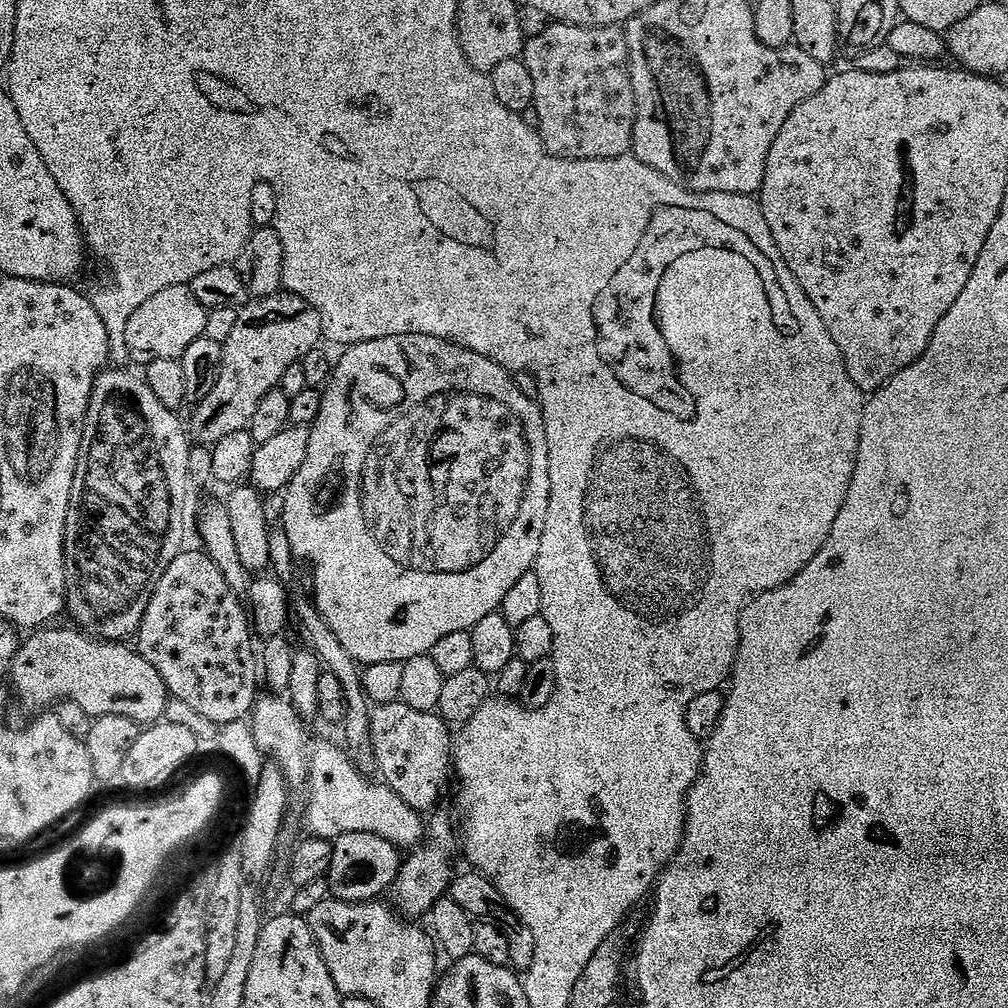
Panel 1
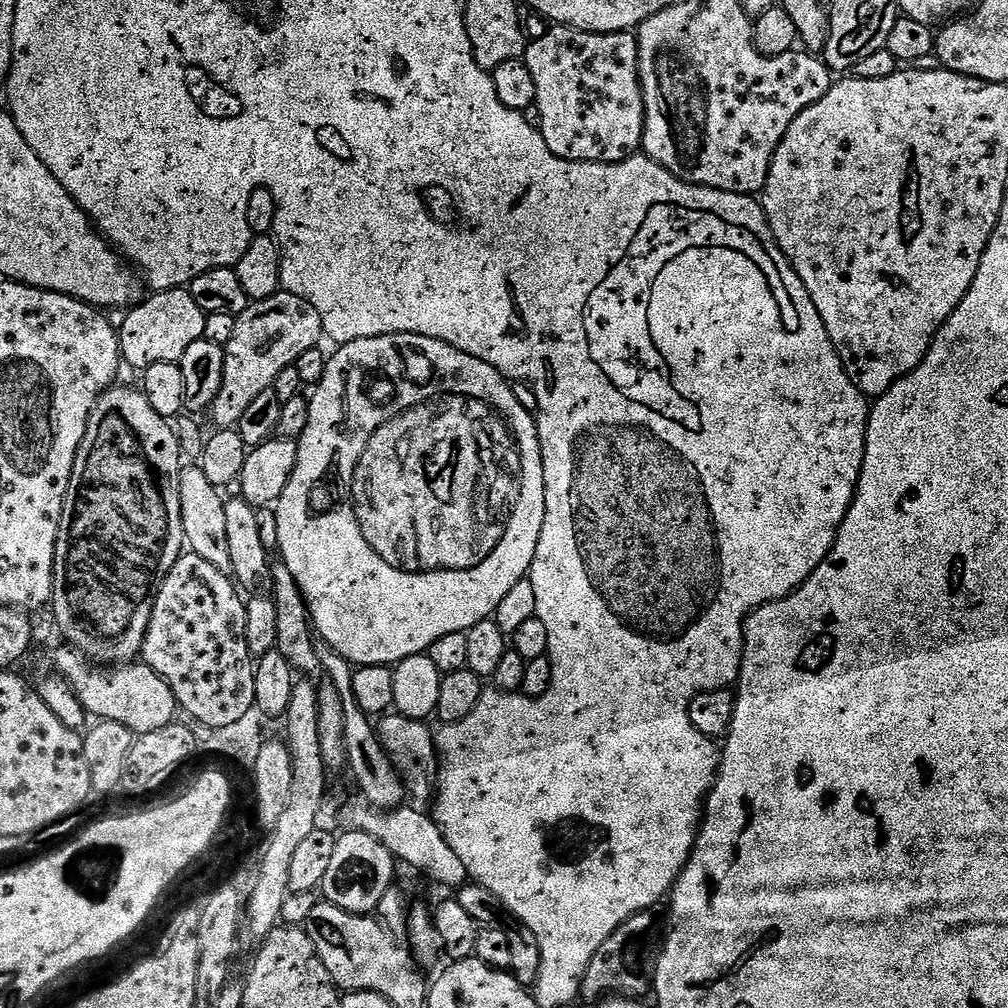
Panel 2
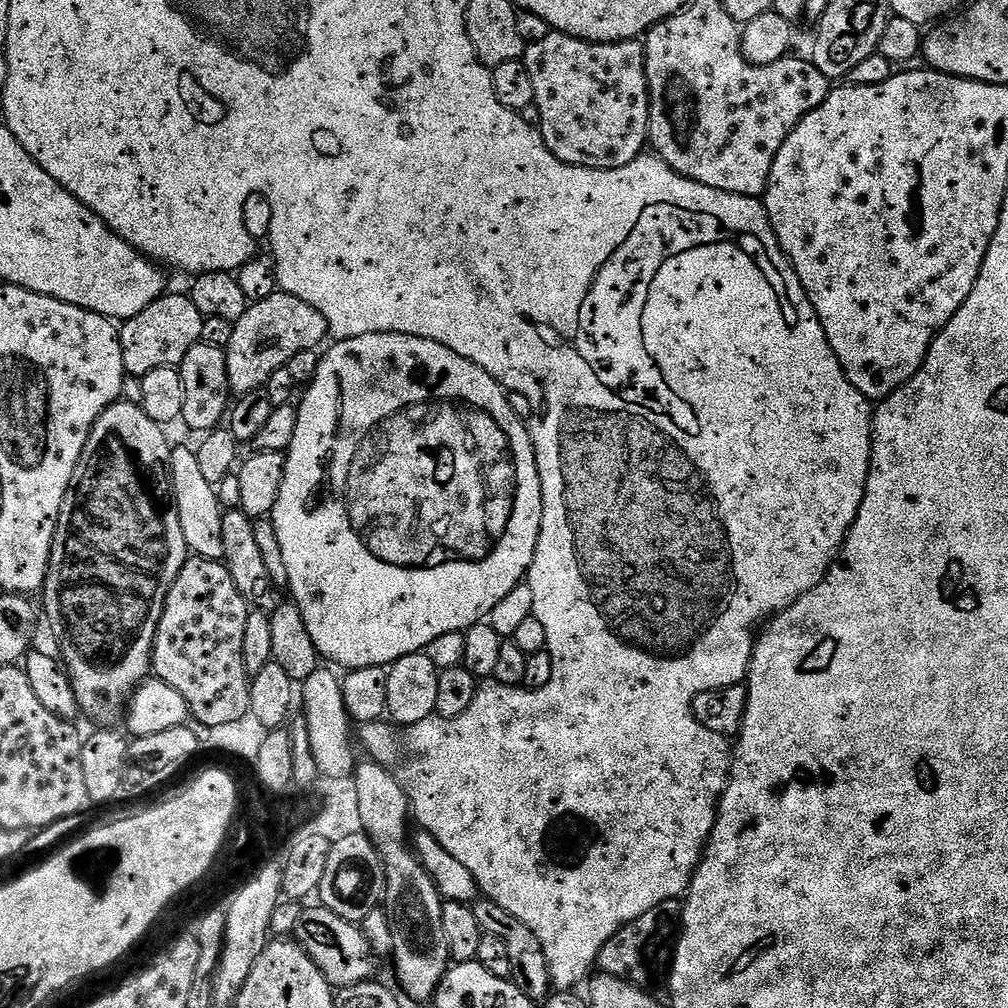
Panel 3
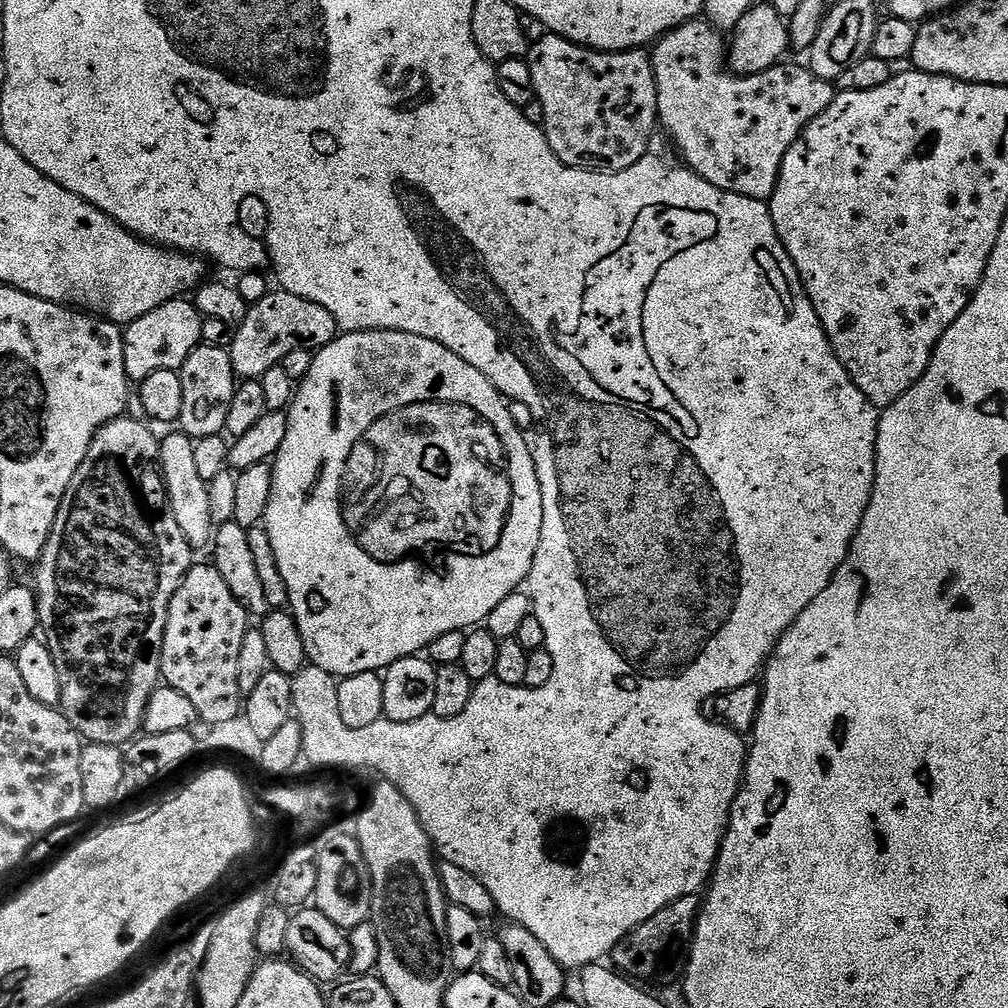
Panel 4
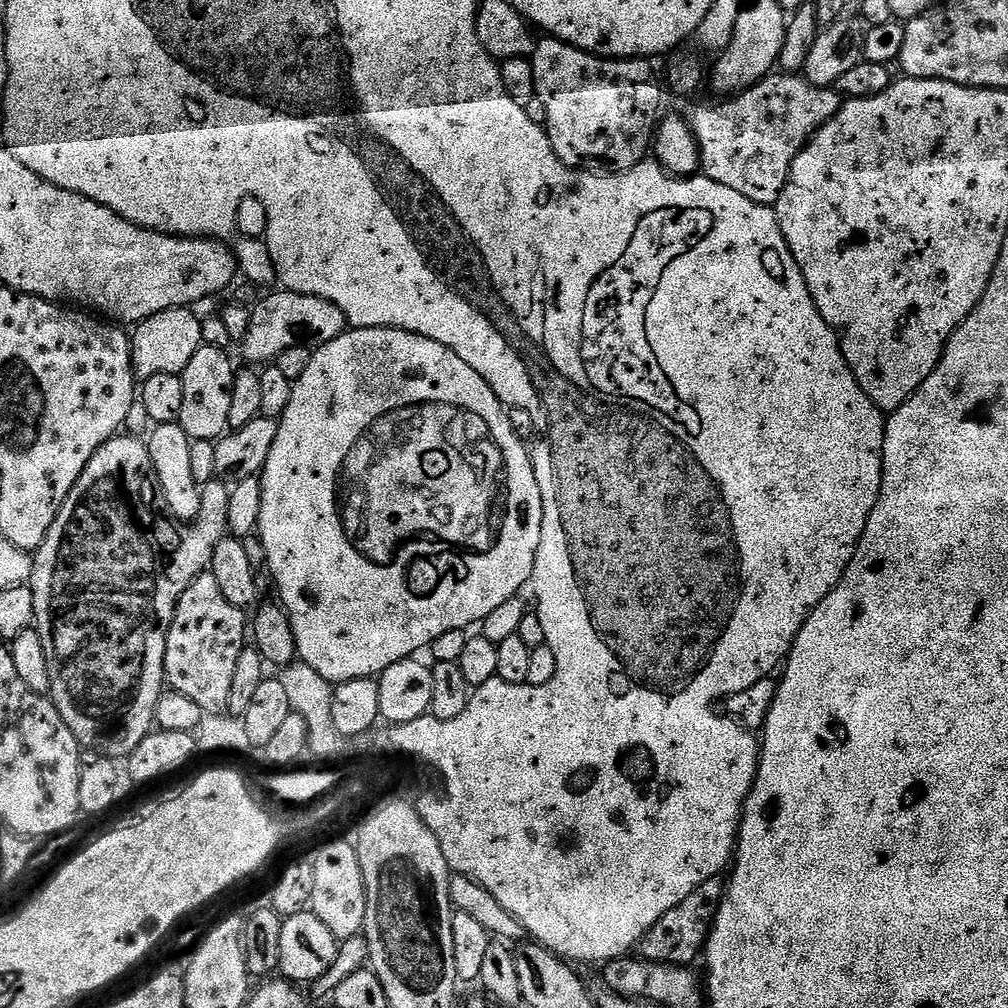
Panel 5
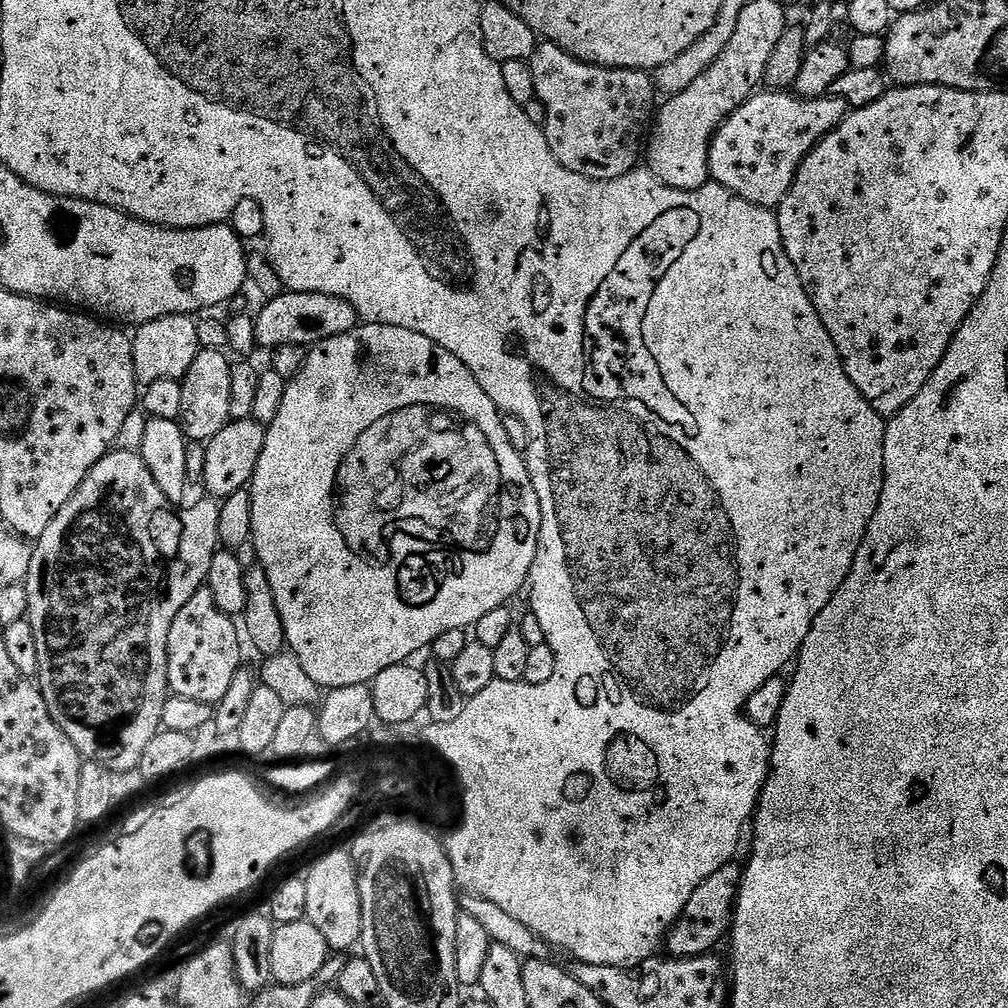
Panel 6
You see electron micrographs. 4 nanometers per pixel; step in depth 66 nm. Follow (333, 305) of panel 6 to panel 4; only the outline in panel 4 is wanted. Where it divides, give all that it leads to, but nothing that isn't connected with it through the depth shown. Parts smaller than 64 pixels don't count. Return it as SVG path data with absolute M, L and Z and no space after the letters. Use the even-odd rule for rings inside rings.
M272 290L257 304L249 307L246 318L235 329L230 349L232 365L237 377L245 381L259 381L266 370L281 367L290 350L319 350L336 339L337 335L334 314L330 314L330 310L322 310L318 302L298 298L289 292Z

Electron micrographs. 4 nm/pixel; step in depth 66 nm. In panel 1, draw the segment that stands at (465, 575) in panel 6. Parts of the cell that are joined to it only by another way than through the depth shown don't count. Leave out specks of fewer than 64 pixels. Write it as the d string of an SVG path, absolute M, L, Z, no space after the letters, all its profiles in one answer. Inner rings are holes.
M402 334L401 336L391 336L390 338L378 338L377 340L367 340L361 344L353 344L343 349L344 357L335 361L332 376L328 380L326 387L322 392L322 406L318 410L318 418L312 423L310 429L310 450L306 450L306 462L302 462L302 470L298 470L298 474L288 483L286 491L283 493L284 499L284 521L282 527L286 532L286 537L290 540L290 546L293 548L293 554L301 561L309 560L310 571L314 582L316 583L316 605L318 610L326 618L326 622L330 622L330 630L334 630L334 634L338 634L338 642L342 642L342 646L346 646L346 654L350 654L355 658L356 663L361 666L377 664L378 662L405 662L418 658L419 656L427 656L431 653L432 648L441 640L446 638L446 634L458 634L459 632L469 631L475 624L482 622L482 618L486 618L486 614L498 612L502 606L502 602L506 598L506 594L510 594L510 589L518 583L518 578L522 578L522 574L533 571L536 559L538 558L538 546L542 546L542 530L546 530L546 514L550 510L550 446L546 434L546 422L544 421L544 409L531 395L527 396L518 385L515 384L513 377L502 366L498 366L498 362L490 362L490 358L482 358L482 354L474 354L468 348L459 348L451 340L439 340L438 338L430 338L422 334ZM408 486L414 486L414 492L420 492L418 498L418 510L424 510L426 514L426 522L424 524L424 536L422 536L422 548L424 552L416 552L416 554L424 554L422 560L418 560L420 566L414 566L406 572L402 572L400 568L396 568L396 496L404 490L408 490Z

